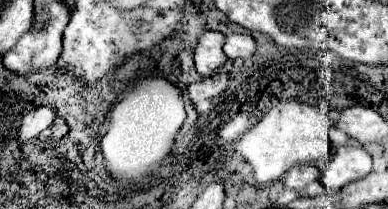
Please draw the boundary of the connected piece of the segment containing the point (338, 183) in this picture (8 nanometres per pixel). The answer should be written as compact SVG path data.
M345 145L337 147L331 161L327 163L321 183L327 191L335 193L343 185L365 177L371 171L371 155L361 145Z

